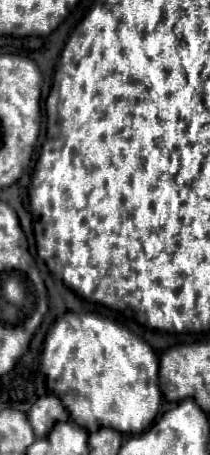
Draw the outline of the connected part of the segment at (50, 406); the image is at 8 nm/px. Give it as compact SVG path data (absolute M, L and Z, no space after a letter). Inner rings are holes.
M48 394L48 396L42 396L34 402L32 410L28 412L28 420L34 428L36 438L44 438L56 422L66 422L68 420L68 412L62 406L62 402L58 400L58 396Z

